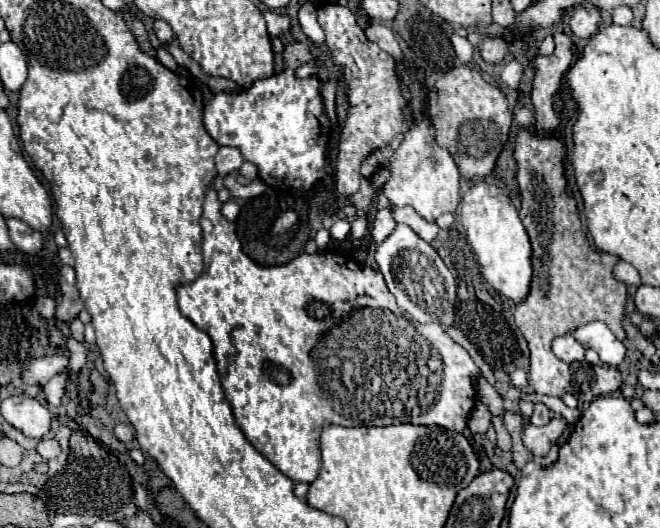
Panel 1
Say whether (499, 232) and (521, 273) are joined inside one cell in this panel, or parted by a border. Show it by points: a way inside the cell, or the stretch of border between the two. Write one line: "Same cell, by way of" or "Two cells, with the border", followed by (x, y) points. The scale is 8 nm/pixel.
Same cell, by way of (509, 253)

